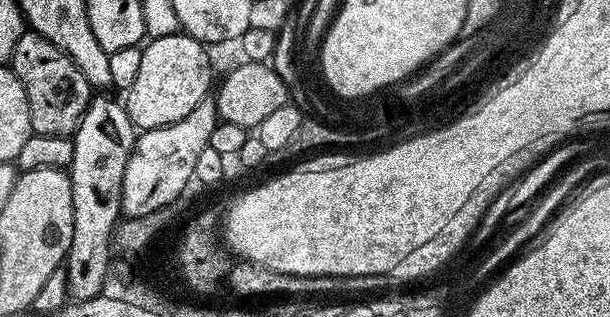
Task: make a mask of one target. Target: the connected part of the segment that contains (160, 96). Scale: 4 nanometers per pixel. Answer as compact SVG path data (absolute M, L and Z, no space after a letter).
M181 32L145 43L136 84L124 94L127 114L139 131L172 124L188 116L196 104L208 97L212 82L210 86L210 58L206 50L203 43Z

